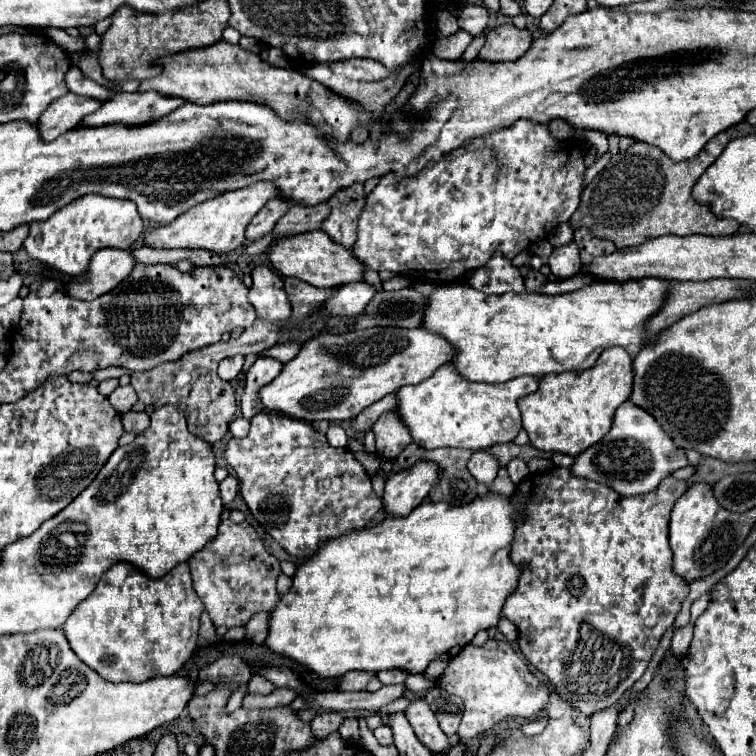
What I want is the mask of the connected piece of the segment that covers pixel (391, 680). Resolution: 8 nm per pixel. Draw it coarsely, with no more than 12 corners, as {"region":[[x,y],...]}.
{"region":[[378,672],[382,684],[402,684],[406,672]]}

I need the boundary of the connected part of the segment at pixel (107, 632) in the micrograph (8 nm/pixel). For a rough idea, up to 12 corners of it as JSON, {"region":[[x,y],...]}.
{"region":[[120,562],[64,632],[104,680],[170,676],[204,604],[186,562]]}

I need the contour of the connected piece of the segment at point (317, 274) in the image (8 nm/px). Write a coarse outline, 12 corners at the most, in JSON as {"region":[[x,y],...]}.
{"region":[[324,230],[278,236],[278,274],[316,288],[362,280],[364,264]]}

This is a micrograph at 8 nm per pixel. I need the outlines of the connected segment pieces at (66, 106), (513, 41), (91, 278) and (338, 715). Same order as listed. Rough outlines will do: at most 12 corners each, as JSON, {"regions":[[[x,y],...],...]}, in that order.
{"regions":[[[68,92],[40,116],[40,134],[54,140],[82,124],[102,102]],[[502,24],[486,34],[478,60],[512,62],[532,44],[530,30]],[[130,250],[96,252],[64,290],[94,300],[120,284],[136,260]],[[320,712],[312,720],[312,732],[326,738],[338,732],[344,714]]]}

